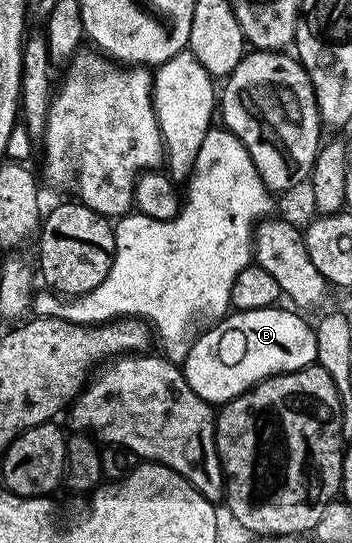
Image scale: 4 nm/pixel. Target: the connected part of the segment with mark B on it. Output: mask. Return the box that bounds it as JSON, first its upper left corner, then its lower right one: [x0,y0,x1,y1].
[182,305,316,405]

